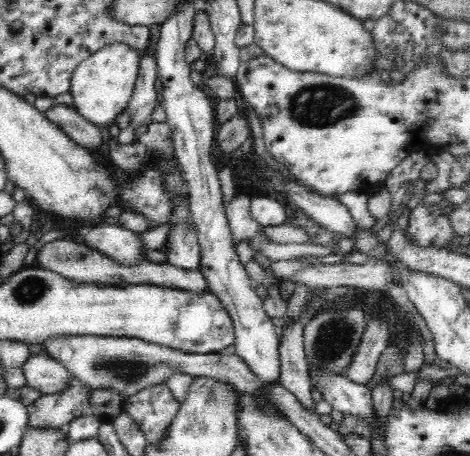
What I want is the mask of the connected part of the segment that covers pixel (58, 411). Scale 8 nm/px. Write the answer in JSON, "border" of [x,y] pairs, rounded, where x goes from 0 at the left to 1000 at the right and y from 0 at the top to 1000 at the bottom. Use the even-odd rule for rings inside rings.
{"border":[[[162,829],[153,831],[149,846],[136,860],[87,866],[68,886],[55,890],[60,901],[60,939],[64,936],[123,936],[140,939],[153,921],[172,908],[185,906],[191,886],[194,857]]]}

